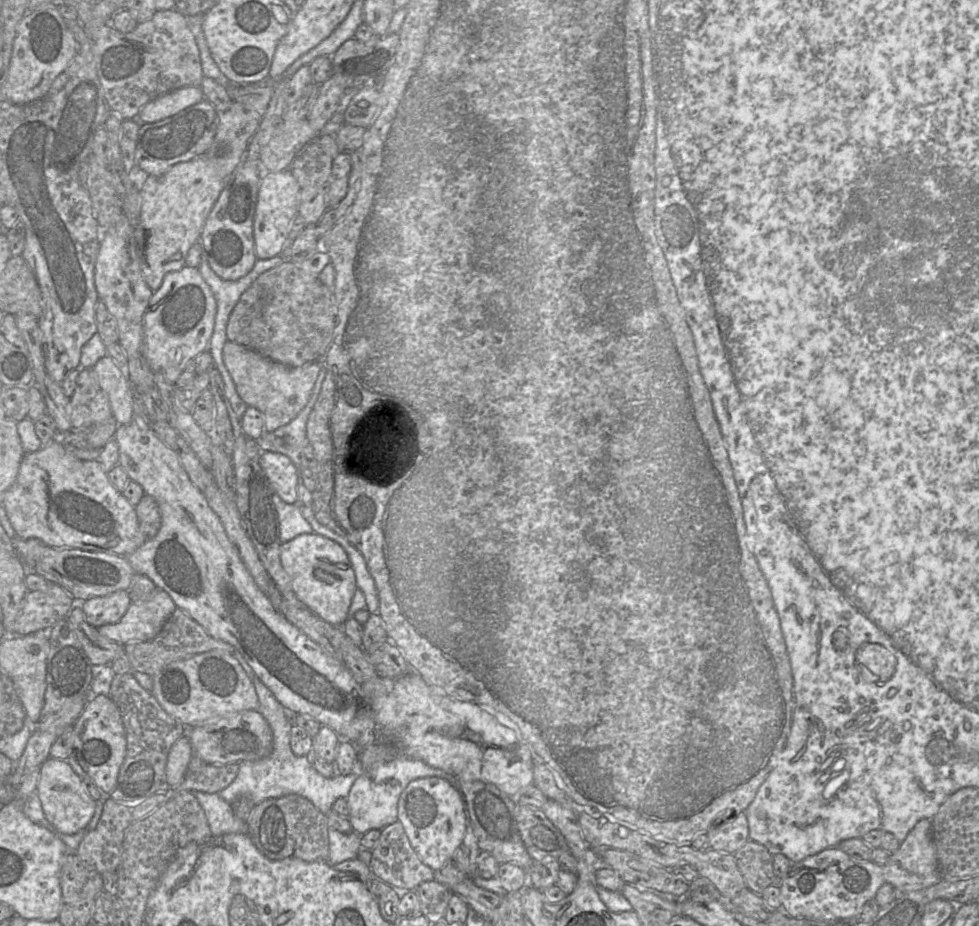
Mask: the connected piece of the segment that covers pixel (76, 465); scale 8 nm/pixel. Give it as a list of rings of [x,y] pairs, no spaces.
[[[54,439],[47,445],[34,452],[25,453],[20,463],[19,471],[15,482],[6,491],[2,505],[6,511],[7,517],[15,531],[17,537],[21,539],[38,539],[43,544],[52,548],[78,548],[85,551],[103,552],[107,554],[119,555],[126,557],[136,551],[142,544],[144,539],[140,533],[139,522],[137,519],[135,507],[129,503],[129,501],[123,496],[122,492],[118,491],[107,477],[107,472],[103,470],[103,467],[98,460],[80,460],[68,453],[63,445]]]

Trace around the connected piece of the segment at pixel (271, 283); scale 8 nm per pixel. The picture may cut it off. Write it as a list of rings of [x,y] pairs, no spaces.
[[[284,261],[260,274],[242,293],[229,315],[226,337],[227,341],[251,349],[264,358],[297,368],[323,360],[333,341],[335,327],[336,309],[332,289],[323,285],[318,278],[307,275],[301,269],[300,263]]]

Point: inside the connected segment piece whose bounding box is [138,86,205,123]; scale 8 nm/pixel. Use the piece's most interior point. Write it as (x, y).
(166, 105)

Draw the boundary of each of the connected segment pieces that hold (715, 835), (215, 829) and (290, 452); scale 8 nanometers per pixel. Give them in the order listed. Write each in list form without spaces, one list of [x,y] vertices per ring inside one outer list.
[[[745,813],[728,818],[707,832],[710,849],[735,854],[749,840],[748,821]]]
[[[190,792],[196,796],[201,805],[213,836],[228,833],[248,834],[247,823],[234,814],[231,803],[218,793]]]
[[[322,368],[315,382],[311,396],[298,413],[286,425],[283,425],[272,432],[265,432],[257,441],[261,452],[277,452],[286,455],[298,470],[302,471],[301,462],[310,461],[304,456],[304,449],[308,446],[306,425],[308,417],[315,405],[325,379],[325,370]]]

